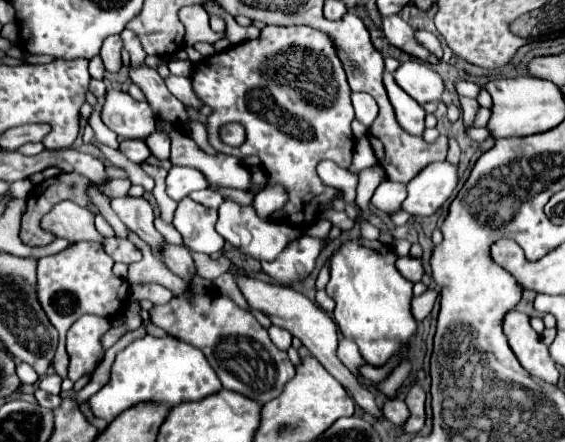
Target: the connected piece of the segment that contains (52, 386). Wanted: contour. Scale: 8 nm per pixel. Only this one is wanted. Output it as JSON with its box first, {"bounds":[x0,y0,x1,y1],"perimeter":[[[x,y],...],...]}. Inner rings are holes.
{"bounds":[39,375,61,395],"perimeter":[[[57,375],[45,377],[45,379],[39,381],[39,387],[45,389],[47,393],[51,393],[51,395],[59,395],[59,391],[61,391],[61,377],[57,377]]]}

